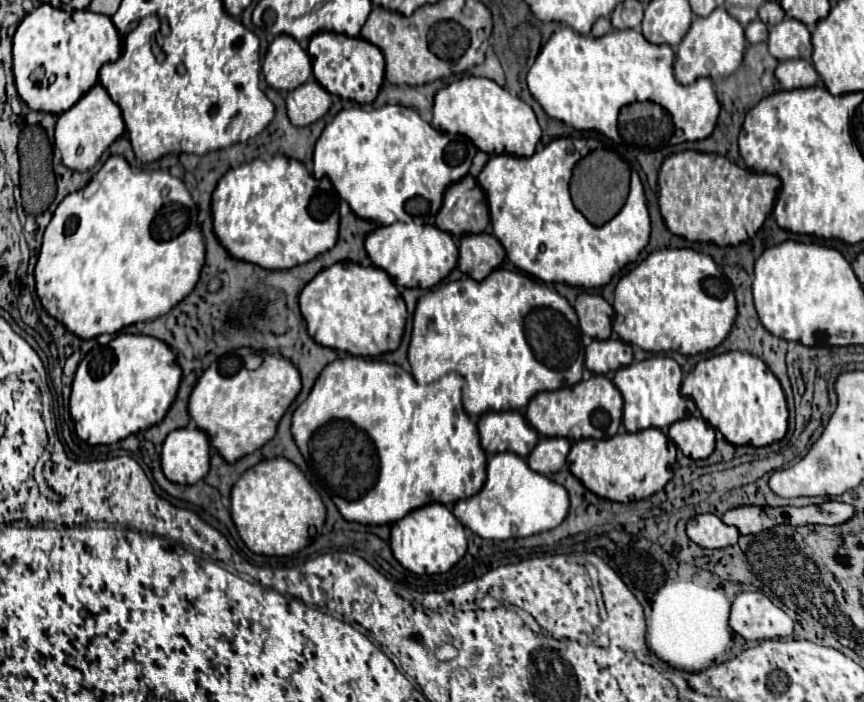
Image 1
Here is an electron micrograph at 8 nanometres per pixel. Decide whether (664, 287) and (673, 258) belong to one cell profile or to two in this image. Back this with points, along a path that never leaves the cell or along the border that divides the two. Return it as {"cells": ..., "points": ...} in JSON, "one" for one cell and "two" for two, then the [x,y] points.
{"cells":"one","points":[[669,273]]}

